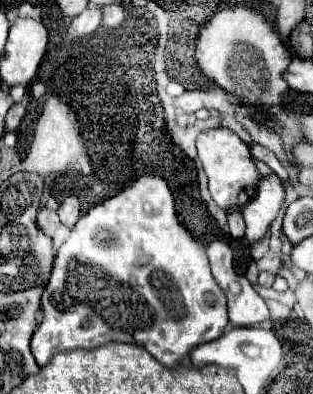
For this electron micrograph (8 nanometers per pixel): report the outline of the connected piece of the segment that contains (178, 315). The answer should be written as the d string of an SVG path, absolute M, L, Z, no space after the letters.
M144 174L140 176L130 188L126 188L124 192L120 192L118 196L114 198L108 198L100 204L96 204L94 208L88 210L88 214L84 214L76 226L72 228L68 240L60 246L56 258L54 258L54 266L50 270L50 278L48 278L48 284L42 292L42 324L38 324L34 336L32 336L32 354L38 362L38 366L44 366L54 354L58 352L68 352L68 350L76 350L76 348L96 348L100 344L106 344L106 342L130 342L130 344L138 344L138 346L144 346L160 364L172 368L176 366L194 346L198 344L204 344L204 342L210 342L210 340L216 340L222 336L226 324L228 324L228 312L226 312L226 294L222 294L222 290L218 290L218 284L214 282L214 276L210 274L210 264L208 264L208 258L206 258L206 248L194 240L190 236L190 232L178 222L178 216L176 216L176 210L174 210L174 198L172 198L172 192L166 184L164 178L160 176L150 176L150 174Z

